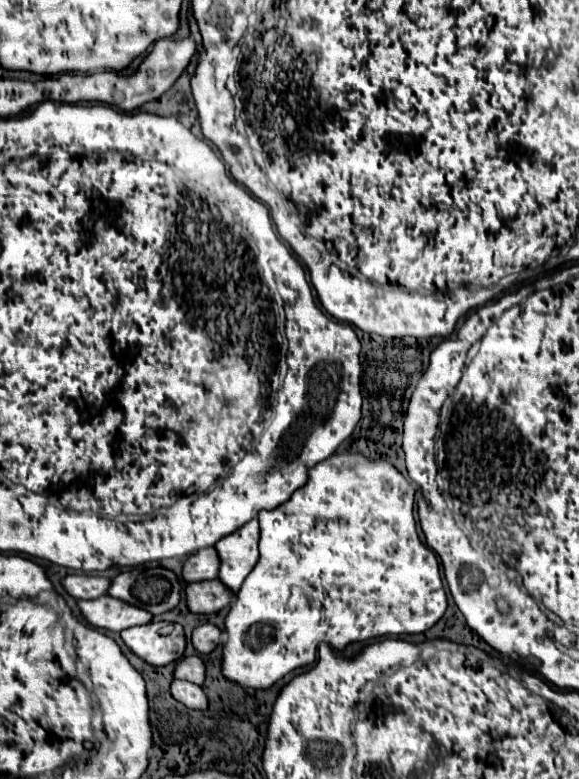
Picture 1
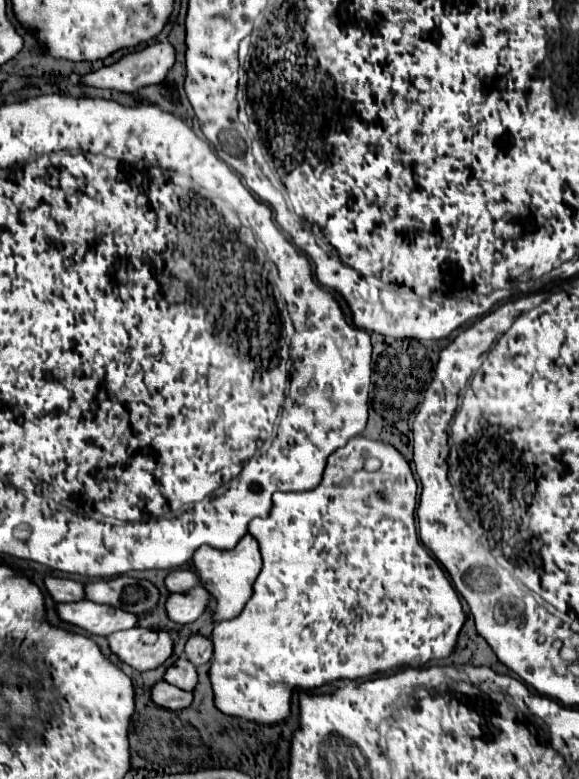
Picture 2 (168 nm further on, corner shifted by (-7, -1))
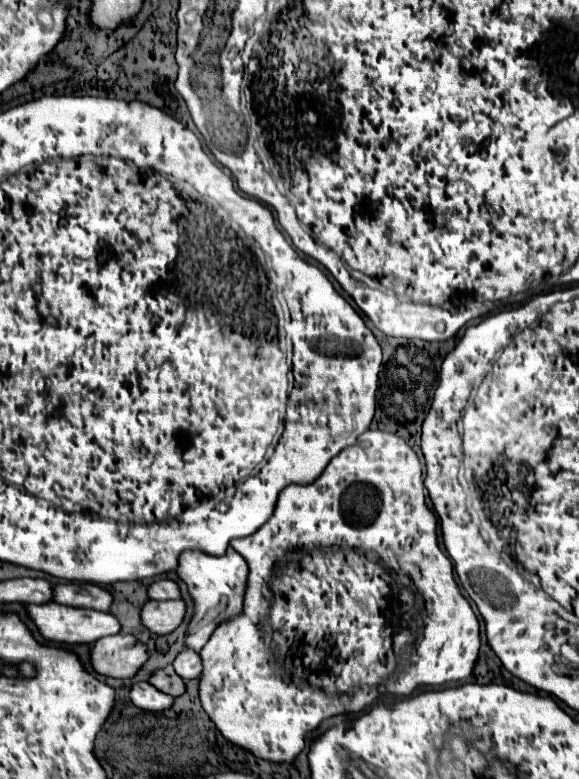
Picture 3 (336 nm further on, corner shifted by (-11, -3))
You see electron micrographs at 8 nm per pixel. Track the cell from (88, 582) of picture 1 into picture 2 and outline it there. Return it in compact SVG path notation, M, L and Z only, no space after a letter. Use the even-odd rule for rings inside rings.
M45 578L45 586L49 594L55 598L55 602L79 602L85 600L85 584L75 582L69 578Z

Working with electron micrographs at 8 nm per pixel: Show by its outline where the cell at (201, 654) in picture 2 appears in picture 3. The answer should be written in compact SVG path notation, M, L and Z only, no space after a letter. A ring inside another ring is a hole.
M181 650L173 662L173 668L183 680L199 678L199 672L203 670L203 666L199 664L199 654L191 650Z

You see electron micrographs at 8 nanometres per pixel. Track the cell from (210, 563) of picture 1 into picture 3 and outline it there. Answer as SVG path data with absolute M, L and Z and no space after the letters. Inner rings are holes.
M157 580L147 588L149 600L177 600L181 598L179 586L173 580Z

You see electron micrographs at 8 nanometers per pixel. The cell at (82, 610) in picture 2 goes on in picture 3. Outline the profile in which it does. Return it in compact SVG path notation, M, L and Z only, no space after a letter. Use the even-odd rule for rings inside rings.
M29 604L25 606L25 612L45 640L59 642L59 644L93 644L103 636L111 636L119 632L119 624L115 624L115 616L107 616L107 612L97 612L89 608L67 608L61 604L39 604L39 606Z

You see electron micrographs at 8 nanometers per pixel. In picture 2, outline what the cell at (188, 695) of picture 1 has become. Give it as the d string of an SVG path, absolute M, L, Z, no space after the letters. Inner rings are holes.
M157 682L151 690L151 698L155 704L169 708L169 710L181 710L191 706L193 702L193 694L187 690L181 690L177 686L171 686L167 682Z

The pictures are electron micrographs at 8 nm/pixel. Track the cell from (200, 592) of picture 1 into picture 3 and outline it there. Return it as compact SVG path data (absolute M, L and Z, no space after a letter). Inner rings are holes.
M149 600L141 608L141 624L157 636L173 632L183 622L183 616L185 616L183 600L167 600L167 602Z

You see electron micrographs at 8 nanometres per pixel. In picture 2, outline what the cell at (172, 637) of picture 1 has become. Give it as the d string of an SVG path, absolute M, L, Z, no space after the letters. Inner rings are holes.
M141 626L115 632L107 636L107 640L111 650L139 672L155 670L173 654L175 648L175 642L167 630L151 630Z

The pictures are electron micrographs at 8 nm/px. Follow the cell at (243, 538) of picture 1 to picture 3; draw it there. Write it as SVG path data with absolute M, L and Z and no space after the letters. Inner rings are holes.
M229 548L223 556L211 556L201 550L185 550L179 556L179 566L175 572L177 578L185 582L187 592L193 600L193 616L185 632L185 646L199 652L207 644L219 620L225 620L227 616L235 616L241 612L243 592L247 584L247 562L233 548Z

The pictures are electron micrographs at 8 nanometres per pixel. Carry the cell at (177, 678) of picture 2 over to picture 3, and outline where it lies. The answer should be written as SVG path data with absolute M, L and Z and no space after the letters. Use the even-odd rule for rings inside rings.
M165 666L161 670L155 670L147 682L151 686L155 686L159 692L175 696L175 698L185 692L185 682L179 680L179 676L175 676L173 666Z

